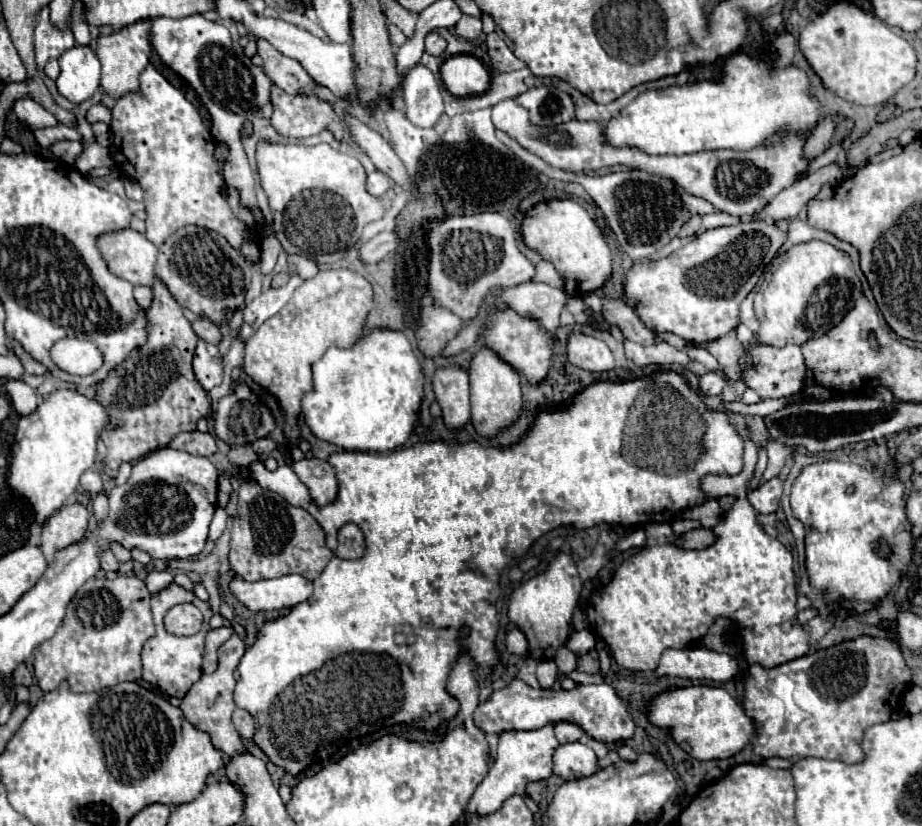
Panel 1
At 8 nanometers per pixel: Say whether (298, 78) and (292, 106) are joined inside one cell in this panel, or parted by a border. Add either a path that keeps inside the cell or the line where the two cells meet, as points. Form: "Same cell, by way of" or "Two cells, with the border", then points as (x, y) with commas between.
Two cells, with the border (272, 86), (280, 87), (289, 95), (316, 97), (321, 101), (334, 105)

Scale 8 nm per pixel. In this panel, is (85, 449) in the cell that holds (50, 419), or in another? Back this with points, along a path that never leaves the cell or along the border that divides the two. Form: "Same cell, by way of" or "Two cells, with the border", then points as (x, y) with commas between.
Same cell, by way of (75, 448)

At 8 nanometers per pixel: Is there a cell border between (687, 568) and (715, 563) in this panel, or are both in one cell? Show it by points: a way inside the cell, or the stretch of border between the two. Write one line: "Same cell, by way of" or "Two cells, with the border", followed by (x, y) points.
Same cell, by way of (709, 569)

